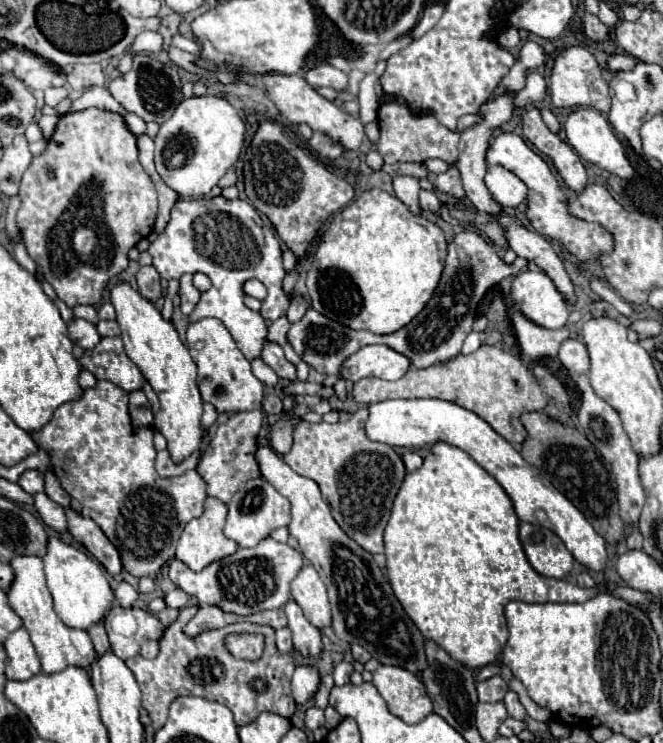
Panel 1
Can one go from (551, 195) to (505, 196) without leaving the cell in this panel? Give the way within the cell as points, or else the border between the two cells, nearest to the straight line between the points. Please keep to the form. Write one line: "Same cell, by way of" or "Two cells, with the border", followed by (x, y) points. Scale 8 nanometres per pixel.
Two cells, with the border (489, 165), (501, 165), (501, 167), (505, 167), (505, 169), (517, 175), (525, 183), (528, 189), (526, 203)

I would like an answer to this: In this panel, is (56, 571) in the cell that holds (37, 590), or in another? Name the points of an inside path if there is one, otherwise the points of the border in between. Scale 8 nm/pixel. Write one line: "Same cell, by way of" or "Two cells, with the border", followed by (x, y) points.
Two cells, with the border (42, 558), (46, 584), (53, 598), (55, 613), (57, 613), (59, 619), (67, 627), (88, 631)

